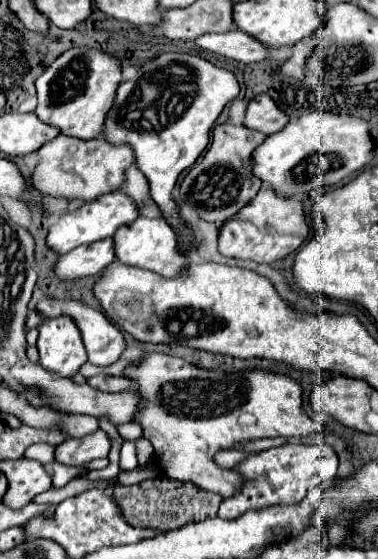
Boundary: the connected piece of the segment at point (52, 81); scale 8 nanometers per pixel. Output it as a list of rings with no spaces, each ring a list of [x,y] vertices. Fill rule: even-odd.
[[[71,47],[59,55],[47,71],[37,79],[39,105],[35,113],[49,125],[61,129],[63,135],[77,139],[93,139],[103,131],[107,113],[115,103],[115,93],[121,83],[121,61],[93,47]]]

